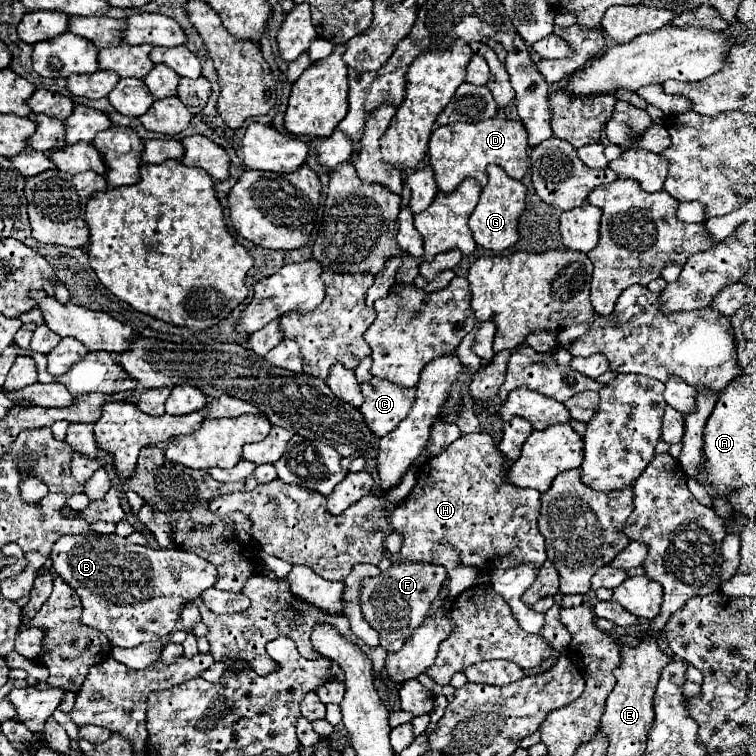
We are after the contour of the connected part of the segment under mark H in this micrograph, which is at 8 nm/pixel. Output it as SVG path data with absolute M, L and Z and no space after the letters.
M484 432L464 434L462 438L452 442L452 446L448 446L442 454L422 464L414 490L390 514L392 530L402 536L400 560L432 562L436 546L450 544L454 552L458 552L462 564L474 566L482 574L490 574L494 570L508 570L518 564L532 564L534 568L540 568L546 560L544 536L538 530L542 494L534 488L510 486L510 482L504 480L504 474L504 456L496 448L492 436Z

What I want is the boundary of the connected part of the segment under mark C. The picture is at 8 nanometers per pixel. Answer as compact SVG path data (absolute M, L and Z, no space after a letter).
M382 378L360 382L360 390L364 394L360 412L376 436L386 436L394 430L416 400L416 388L402 388Z

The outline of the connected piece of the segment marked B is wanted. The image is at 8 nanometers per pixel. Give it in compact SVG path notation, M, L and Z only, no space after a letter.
M118 534L62 536L52 548L52 562L54 570L82 600L82 624L104 632L120 648L168 636L180 618L182 604L212 588L218 578L216 568L192 552L136 546Z

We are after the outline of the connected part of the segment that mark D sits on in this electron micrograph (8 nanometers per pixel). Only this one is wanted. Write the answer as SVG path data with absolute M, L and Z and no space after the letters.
M490 118L476 124L454 122L448 126L440 126L432 132L428 142L430 166L434 170L434 180L438 190L450 194L458 184L468 178L474 178L482 188L486 186L486 166L496 164L506 170L506 174L514 180L522 180L528 170L528 134L522 122Z

